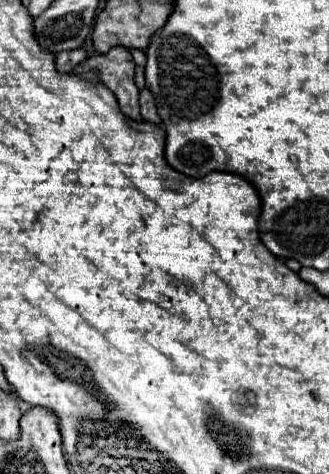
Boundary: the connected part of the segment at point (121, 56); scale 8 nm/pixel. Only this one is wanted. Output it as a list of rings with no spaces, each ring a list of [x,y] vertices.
[[[117,45],[109,49],[105,55],[93,55],[79,63],[73,73],[85,73],[89,69],[97,69],[101,75],[101,81],[115,93],[121,111],[141,121],[139,113],[139,89],[135,85],[135,63],[129,53],[129,49]]]

